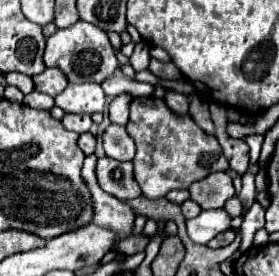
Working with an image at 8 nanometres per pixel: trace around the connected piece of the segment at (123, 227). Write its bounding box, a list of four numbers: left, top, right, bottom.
[82,156,134,238]

